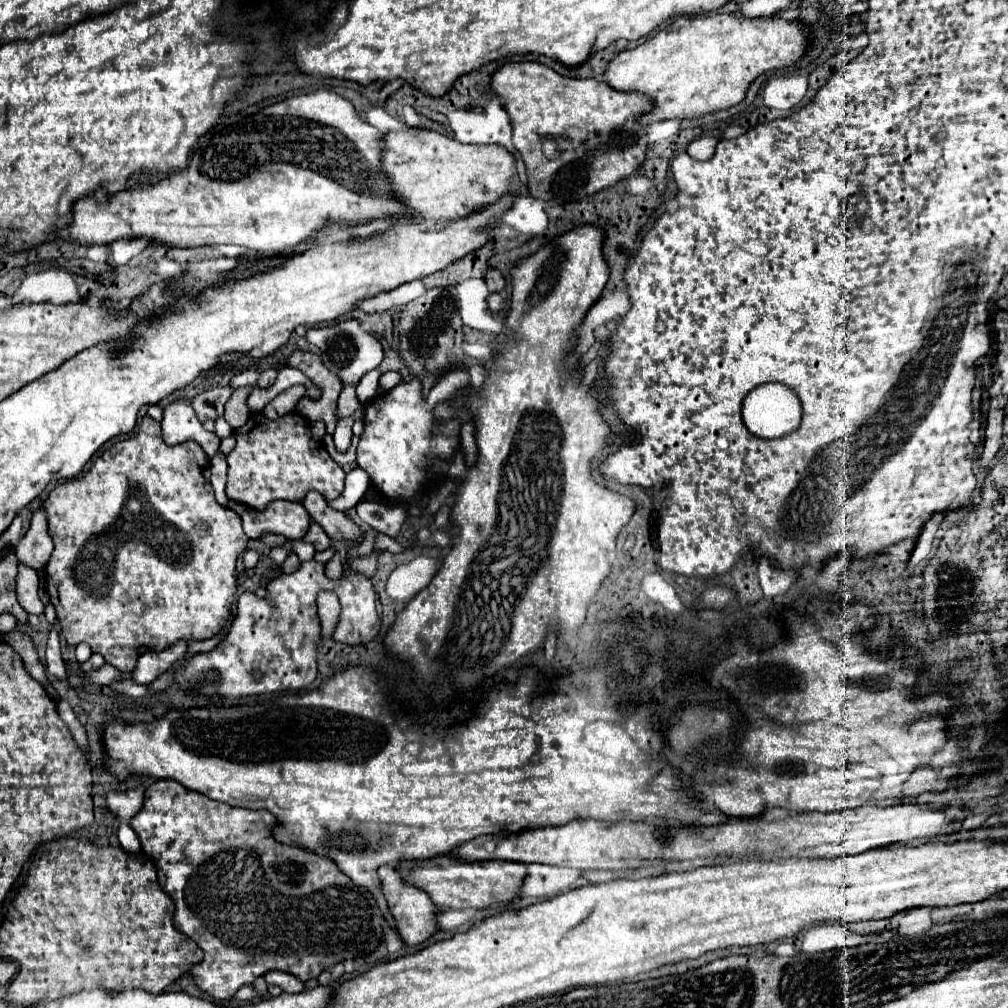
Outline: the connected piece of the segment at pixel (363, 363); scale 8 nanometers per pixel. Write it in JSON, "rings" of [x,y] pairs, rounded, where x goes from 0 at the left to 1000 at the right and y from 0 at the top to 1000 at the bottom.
{"rings":[[[347,315],[347,317],[337,317],[329,323],[321,323],[321,325],[310,325],[304,329],[304,337],[312,343],[317,345],[319,349],[319,361],[335,371],[337,379],[339,379],[339,389],[337,389],[337,395],[335,395],[335,415],[337,413],[347,413],[355,403],[355,395],[353,395],[353,381],[357,379],[357,375],[375,365],[379,355],[381,355],[381,345],[377,341],[377,337],[373,333],[369,333],[367,329],[363,329],[357,321],[357,317],[353,315]]]}

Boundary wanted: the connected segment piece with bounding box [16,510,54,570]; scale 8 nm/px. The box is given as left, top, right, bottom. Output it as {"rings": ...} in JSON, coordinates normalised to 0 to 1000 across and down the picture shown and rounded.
{"rings":[[[38,506],[32,512],[30,526],[26,528],[26,532],[16,542],[16,552],[20,554],[20,558],[40,565],[40,563],[46,562],[46,558],[52,550],[52,544],[54,544],[54,538],[48,532],[48,522],[46,522],[44,508]]]}

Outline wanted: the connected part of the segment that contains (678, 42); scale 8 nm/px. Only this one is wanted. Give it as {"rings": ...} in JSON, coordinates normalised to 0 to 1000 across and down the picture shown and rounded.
{"rings":[[[728,14],[675,16],[639,44],[613,52],[601,71],[601,81],[613,91],[643,93],[647,109],[631,115],[635,125],[657,119],[694,117],[738,99],[744,81],[762,69],[792,62],[800,50],[802,30],[792,22],[768,18],[730,18]]]}

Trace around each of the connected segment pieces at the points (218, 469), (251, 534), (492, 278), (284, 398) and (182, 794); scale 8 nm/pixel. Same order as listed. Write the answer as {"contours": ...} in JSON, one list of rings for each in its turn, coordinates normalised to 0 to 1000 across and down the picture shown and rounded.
{"contours":[[[[218,446],[208,454],[208,466],[210,466],[210,484],[214,488],[214,496],[224,502],[226,492],[222,488],[222,480],[224,480],[224,470],[226,470],[226,458],[224,458],[224,450],[220,450]]],[[[280,496],[266,500],[258,508],[243,507],[239,510],[239,516],[244,532],[250,536],[258,536],[264,528],[280,530],[286,536],[298,536],[308,522],[308,512],[298,498]]],[[[484,266],[484,268],[482,268],[480,278],[482,278],[482,282],[484,282],[484,288],[486,288],[486,290],[496,290],[496,288],[502,284],[500,274],[498,274],[494,268],[490,268],[490,266]]],[[[292,383],[292,385],[288,385],[286,389],[274,393],[274,395],[260,407],[262,413],[264,413],[264,415],[276,415],[276,413],[282,413],[282,411],[290,409],[292,403],[294,403],[294,399],[300,395],[302,387],[304,387],[302,383]]],[[[155,774],[151,780],[147,780],[143,786],[143,800],[131,812],[131,821],[137,827],[137,833],[141,837],[141,845],[155,859],[159,879],[169,887],[169,891],[173,891],[175,897],[181,897],[181,925],[185,929],[188,929],[202,944],[200,954],[190,958],[188,966],[190,966],[194,978],[214,992],[230,990],[238,978],[250,976],[256,968],[260,968],[268,962],[282,962],[282,964],[296,968],[300,974],[304,974],[306,970],[313,970],[319,962],[323,962],[325,958],[329,958],[333,954],[341,954],[341,952],[355,950],[359,946],[369,944],[379,931],[379,925],[381,925],[379,923],[379,909],[377,909],[377,903],[373,901],[373,893],[369,891],[369,887],[365,885],[365,889],[363,889],[357,881],[353,881],[349,877],[349,873],[339,863],[335,863],[331,853],[327,853],[323,849],[315,849],[310,843],[304,843],[300,839],[288,839],[288,837],[280,837],[280,835],[272,833],[270,831],[272,819],[274,819],[274,812],[266,804],[232,802],[232,800],[208,794],[198,786],[190,786],[173,774]]]]}

